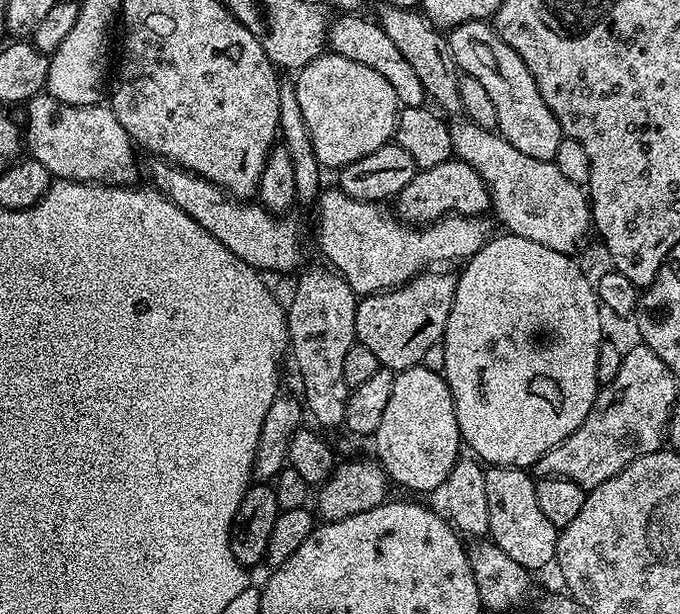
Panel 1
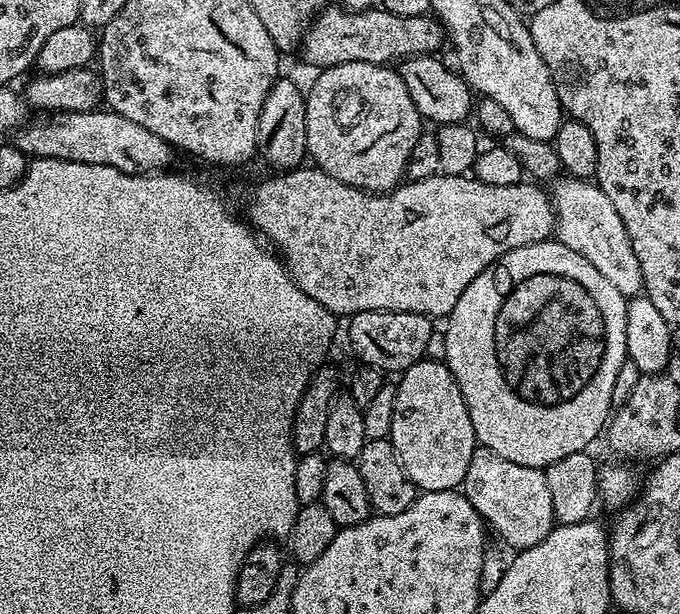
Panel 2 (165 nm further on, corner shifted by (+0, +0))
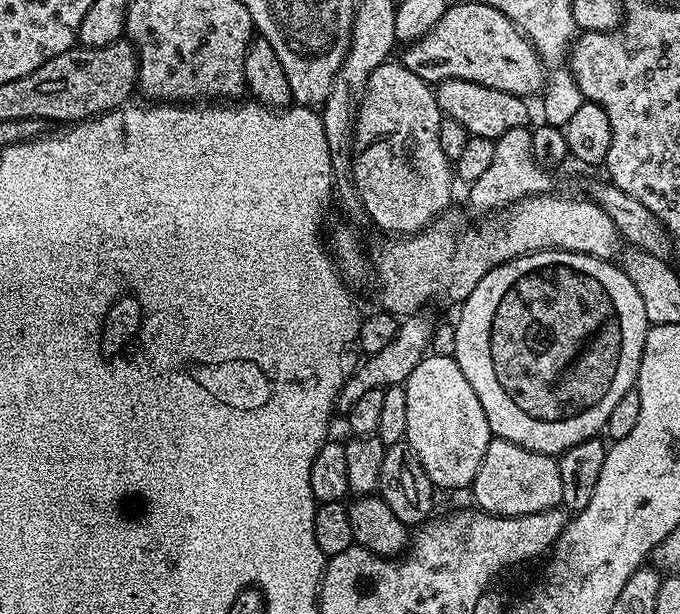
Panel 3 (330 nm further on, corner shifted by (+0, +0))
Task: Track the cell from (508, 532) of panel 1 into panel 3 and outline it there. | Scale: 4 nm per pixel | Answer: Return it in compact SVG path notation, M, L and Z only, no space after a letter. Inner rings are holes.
M495 438L486 446L486 458L470 485L475 507L491 516L538 514L562 505L562 474L557 457L526 450L514 442Z

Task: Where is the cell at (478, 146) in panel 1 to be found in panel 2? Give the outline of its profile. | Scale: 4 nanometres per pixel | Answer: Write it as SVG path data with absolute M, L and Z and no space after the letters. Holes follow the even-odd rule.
M564 176L552 186L550 195L556 212L555 239L570 246L574 254L582 254L582 258L596 267L625 298L641 295L644 291L642 266L638 266L638 258L634 258L634 248L630 246L630 236L626 234L626 226L622 226L622 218L618 218L618 210L614 210L610 198L606 198L599 184Z

